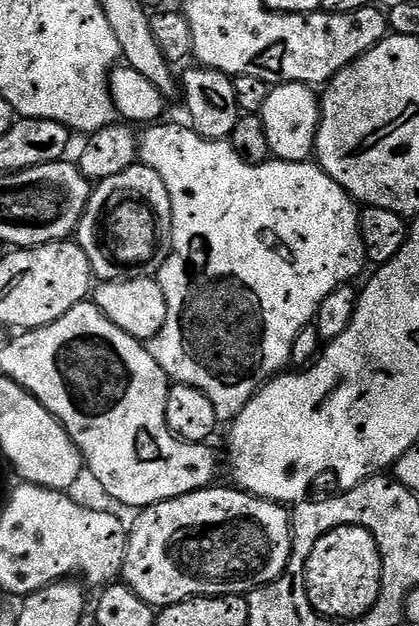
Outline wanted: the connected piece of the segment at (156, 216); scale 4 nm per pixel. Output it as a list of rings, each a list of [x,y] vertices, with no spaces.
[[[137,164],[126,168],[122,172],[118,172],[118,176],[110,176],[106,180],[95,183],[90,200],[86,204],[84,214],[80,218],[80,222],[76,225],[74,235],[75,241],[79,242],[82,252],[86,252],[86,256],[92,265],[93,275],[100,282],[121,282],[127,278],[150,278],[159,275],[162,264],[168,259],[168,251],[170,249],[170,239],[172,237],[172,201],[166,192],[166,184],[162,184],[162,176],[158,176],[158,172],[154,172],[149,166]]]

